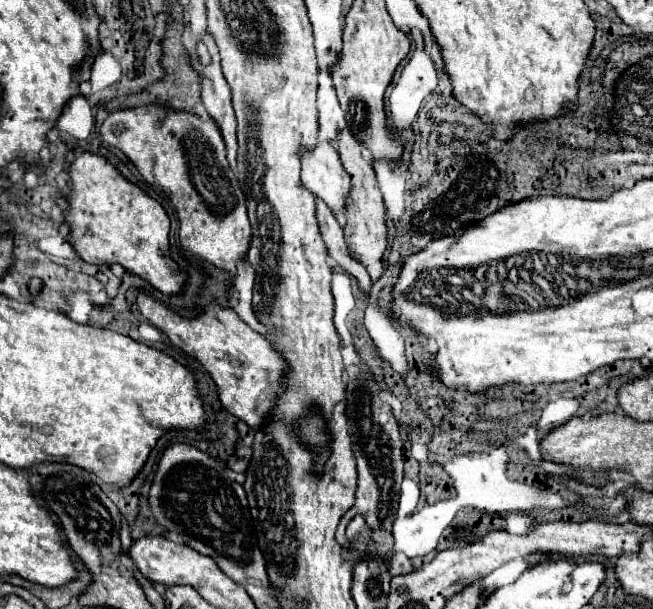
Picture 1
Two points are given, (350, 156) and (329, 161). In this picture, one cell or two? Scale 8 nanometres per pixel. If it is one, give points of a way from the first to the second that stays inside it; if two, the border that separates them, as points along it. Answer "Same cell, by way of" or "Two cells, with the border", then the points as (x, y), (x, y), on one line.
Two cells, with the border (338, 150), (341, 162), (349, 173), (351, 183), (350, 192), (346, 197), (346, 211), (342, 215)

